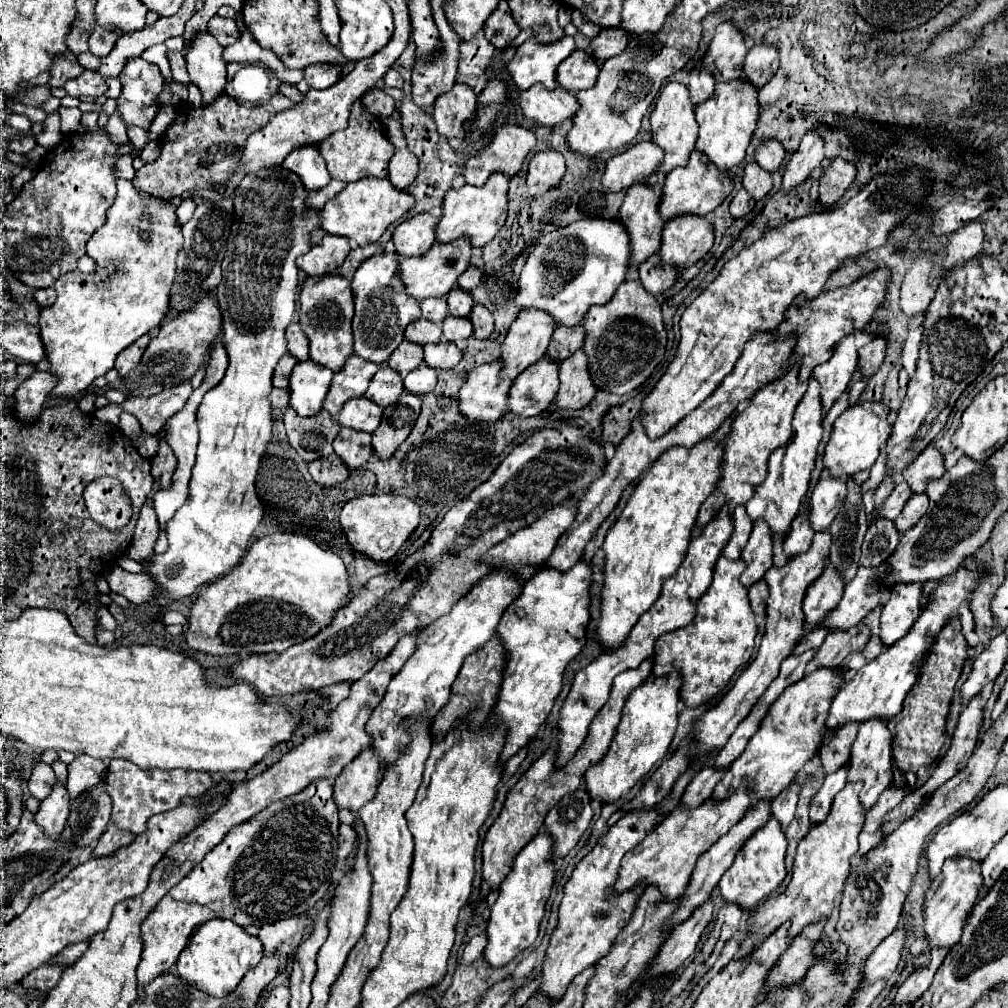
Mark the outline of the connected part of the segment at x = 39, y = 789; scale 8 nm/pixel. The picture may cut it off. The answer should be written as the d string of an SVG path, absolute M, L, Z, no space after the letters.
M37 762L35 766L33 766L33 772L31 772L31 778L29 778L29 792L35 796L35 798L39 798L39 800L43 800L45 796L49 796L49 790L51 790L51 786L57 782L57 778L55 778L55 772L53 772L53 768L49 766L49 764L45 764L45 762Z

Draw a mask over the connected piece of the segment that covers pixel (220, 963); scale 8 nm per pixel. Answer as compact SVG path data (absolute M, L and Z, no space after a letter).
M209 920L195 932L185 950L179 954L177 974L185 982L195 984L199 990L207 994L225 996L235 990L239 978L251 966L255 966L261 960L261 956L263 956L263 946L257 936L251 936L231 920Z

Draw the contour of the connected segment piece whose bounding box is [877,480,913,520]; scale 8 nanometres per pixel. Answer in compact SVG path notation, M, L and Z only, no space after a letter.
M901 480L901 482L895 486L895 490L891 492L891 496L887 498L887 502L885 502L885 506L881 508L881 512L877 514L877 518L885 516L885 518L889 518L889 520L895 520L895 518L899 516L899 512L903 510L905 502L907 502L911 496L913 496L913 490L909 488L909 484L907 484L905 480Z

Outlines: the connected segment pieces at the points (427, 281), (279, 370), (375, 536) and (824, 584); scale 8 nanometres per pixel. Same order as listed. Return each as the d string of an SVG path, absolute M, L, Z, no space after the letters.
M457 238L453 242L435 242L433 248L423 256L413 258L401 258L399 260L399 274L405 282L409 294L417 300L425 300L429 296L445 296L457 284L457 278L467 270L469 260L473 254L473 244L469 238Z
M285 354L285 356L279 360L277 368L275 368L275 378L287 382L287 378L289 378L289 374L291 374L291 370L293 370L295 364L297 364L297 360L295 360L291 354Z
M357 496L349 500L339 514L343 532L353 550L373 560L391 560L419 524L419 506L407 496Z
M827 562L827 568L823 574L807 588L805 600L803 600L803 612L807 624L821 622L829 612L837 608L837 604L843 598L843 582L833 574L831 562Z

